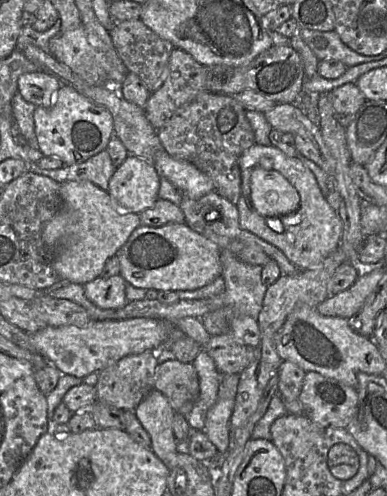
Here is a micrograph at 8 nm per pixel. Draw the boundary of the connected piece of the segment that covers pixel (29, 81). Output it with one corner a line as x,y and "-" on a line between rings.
36,71
22,74
18,78
17,88
25,101
36,107
49,107
61,85
55,76

